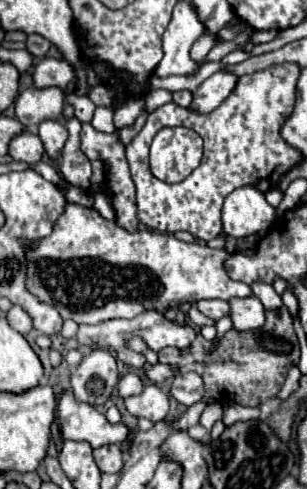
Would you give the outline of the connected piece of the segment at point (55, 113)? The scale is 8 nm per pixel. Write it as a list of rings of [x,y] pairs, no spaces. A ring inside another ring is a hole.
[[[28,87],[16,99],[16,119],[34,131],[46,119],[58,119],[64,107],[64,93],[58,87]]]

